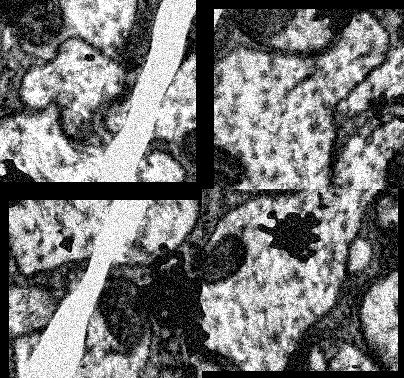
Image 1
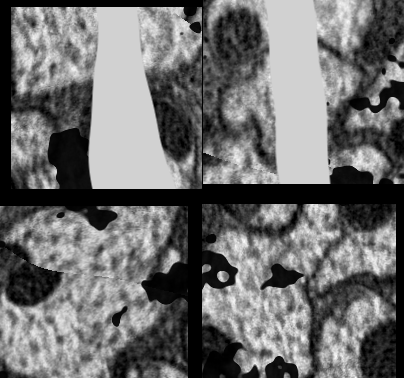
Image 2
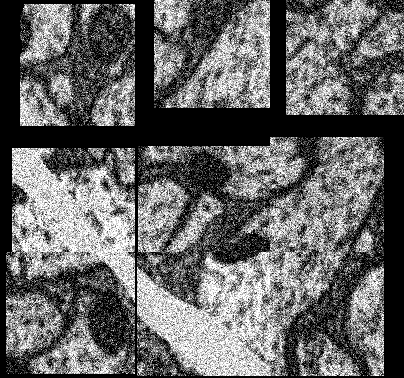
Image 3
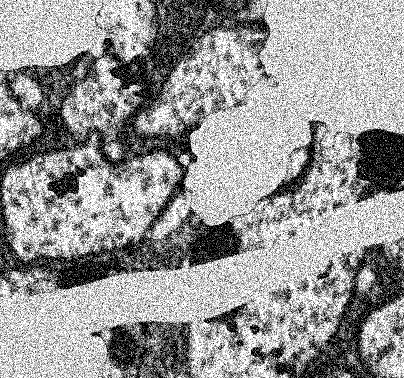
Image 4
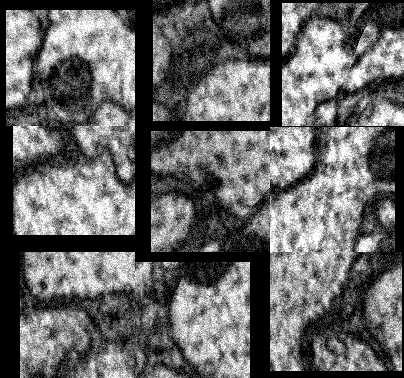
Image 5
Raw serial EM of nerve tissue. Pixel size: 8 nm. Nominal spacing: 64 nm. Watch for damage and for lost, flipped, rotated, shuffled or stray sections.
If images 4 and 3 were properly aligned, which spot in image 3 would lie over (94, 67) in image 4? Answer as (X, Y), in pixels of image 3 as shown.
(130, 71)

